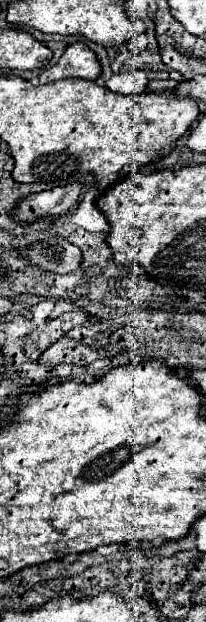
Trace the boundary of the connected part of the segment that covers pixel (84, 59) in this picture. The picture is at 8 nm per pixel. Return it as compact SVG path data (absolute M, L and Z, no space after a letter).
M73 43L65 49L61 59L51 67L45 69L39 75L39 83L51 83L59 79L69 79L69 77L79 77L87 81L95 81L101 75L101 65L95 57L95 53L85 45L85 43Z

